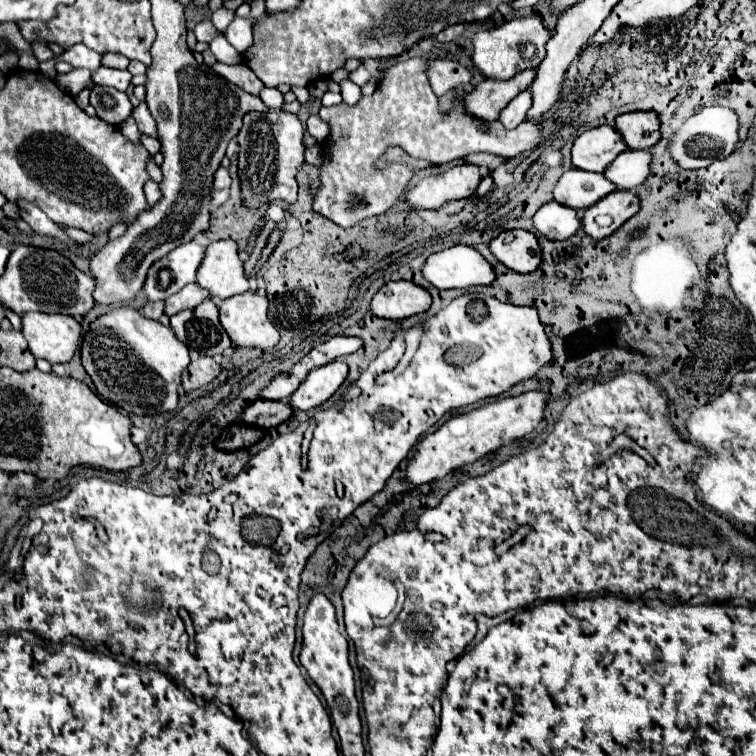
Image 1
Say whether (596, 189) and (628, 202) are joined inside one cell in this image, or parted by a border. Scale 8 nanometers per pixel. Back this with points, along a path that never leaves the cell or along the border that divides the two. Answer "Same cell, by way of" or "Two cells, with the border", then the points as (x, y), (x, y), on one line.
Two cells, with the border (581, 212), (590, 208), (593, 204), (598, 204), (605, 196), (608, 196), (616, 189)

